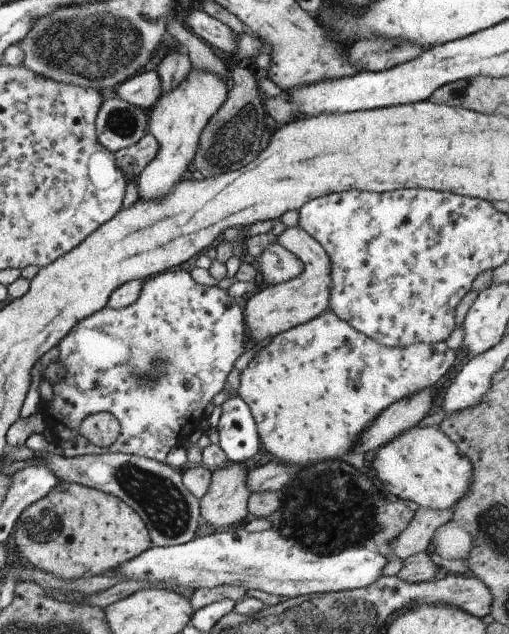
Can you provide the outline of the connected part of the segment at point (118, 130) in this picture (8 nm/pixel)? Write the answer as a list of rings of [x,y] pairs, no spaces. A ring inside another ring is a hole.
[[[106,94],[96,116],[96,134],[107,150],[116,153],[133,146],[148,131],[147,116],[143,110]]]

